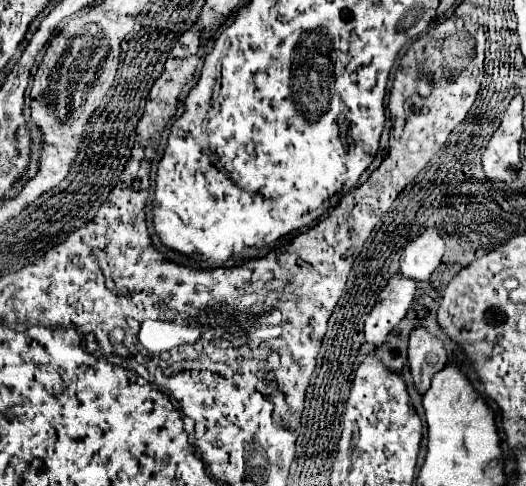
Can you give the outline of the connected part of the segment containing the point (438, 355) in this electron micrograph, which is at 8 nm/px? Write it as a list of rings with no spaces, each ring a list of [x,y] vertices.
[[[417,326],[409,338],[409,368],[415,388],[425,394],[431,376],[447,364],[447,350],[427,328]]]

